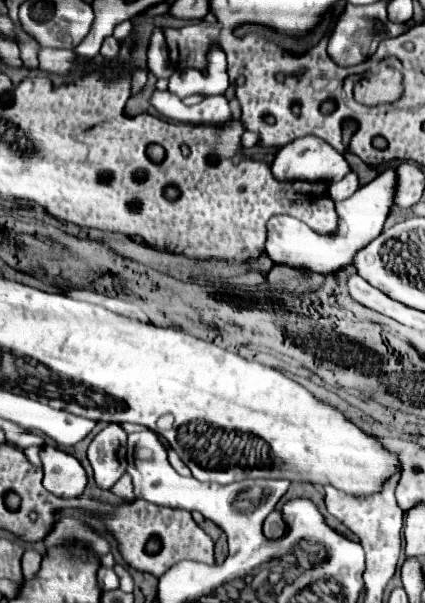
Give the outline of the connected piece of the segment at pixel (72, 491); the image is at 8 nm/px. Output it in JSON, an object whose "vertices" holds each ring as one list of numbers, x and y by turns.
{"vertices":[[44,446,42,450,44,464,44,488,60,498,74,498,84,492,88,482,84,468,76,458,66,454,56,446]]}

